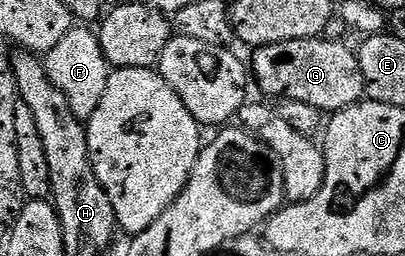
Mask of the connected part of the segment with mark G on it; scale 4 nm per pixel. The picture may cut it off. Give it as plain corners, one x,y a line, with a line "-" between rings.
322,36
301,37
258,46
252,52
255,54
251,57
251,73
255,76
260,91
268,93
271,97
279,97
278,99
305,103
313,111
319,111
319,109
334,111
343,109
346,105
354,105
365,93
356,50
354,48
350,49
347,45
342,45
339,41
323,40
327,39

